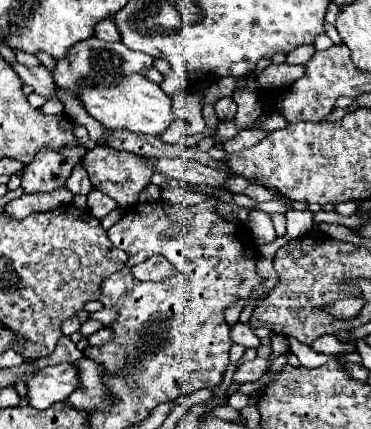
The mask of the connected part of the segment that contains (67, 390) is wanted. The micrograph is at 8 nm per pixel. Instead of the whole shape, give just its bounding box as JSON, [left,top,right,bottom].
[27,362,79,410]

